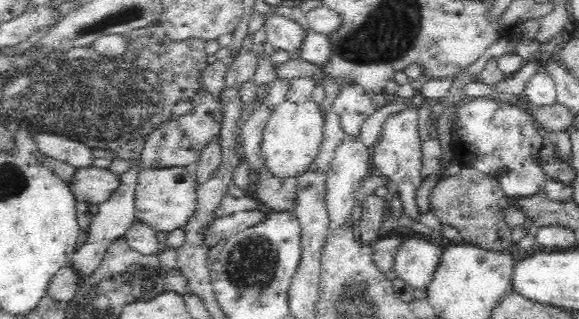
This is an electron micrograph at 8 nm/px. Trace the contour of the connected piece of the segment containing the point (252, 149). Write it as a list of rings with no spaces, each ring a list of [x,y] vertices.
[[[262,102],[259,104],[253,114],[247,118],[247,122],[243,124],[243,150],[245,159],[249,160],[253,168],[261,168],[262,160],[258,158],[258,144],[261,142],[261,133],[269,120],[273,110],[276,106],[269,103]]]

